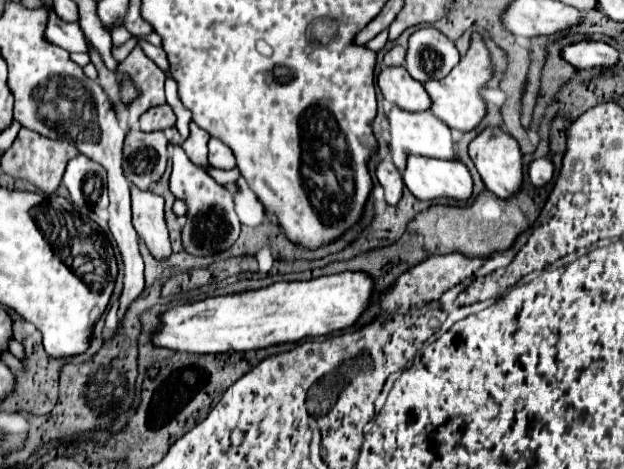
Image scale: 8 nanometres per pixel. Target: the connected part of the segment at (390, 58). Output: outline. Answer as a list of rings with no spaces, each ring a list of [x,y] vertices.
[[[394,45],[394,47],[384,55],[384,65],[404,65],[404,53],[406,53],[404,47]]]

